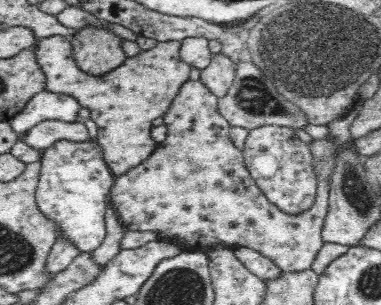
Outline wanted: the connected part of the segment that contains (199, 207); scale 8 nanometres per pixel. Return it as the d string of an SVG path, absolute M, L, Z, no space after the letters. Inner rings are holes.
M188 79L162 115L167 130L165 139L144 162L114 176L108 202L124 230L153 232L184 252L207 253L216 247L236 251L247 247L282 271L310 269L325 244L320 230L328 214L336 154L352 143L350 125L364 102L358 98L349 109L328 122L327 137L307 142L317 175L316 200L308 210L289 214L275 206L252 179L244 163L243 149L236 147L230 137L233 126L218 109L218 97L203 82Z

